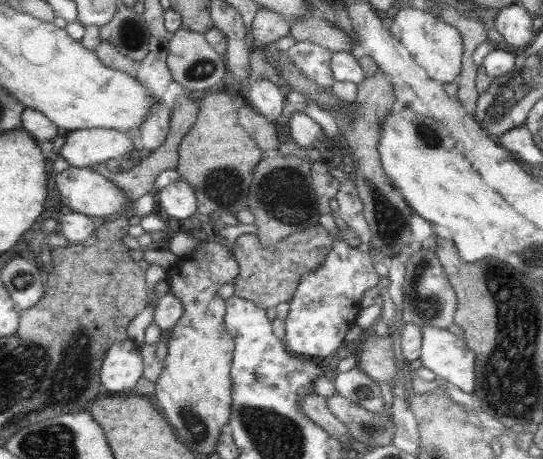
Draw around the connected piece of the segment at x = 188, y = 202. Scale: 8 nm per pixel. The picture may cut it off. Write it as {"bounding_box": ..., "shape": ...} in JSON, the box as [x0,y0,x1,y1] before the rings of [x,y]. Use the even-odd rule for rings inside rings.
{"bounding_box":[158,179,199,220],"shape":[[[183,179],[158,189],[158,201],[159,209],[177,220],[189,219],[199,212],[195,188]]]}

